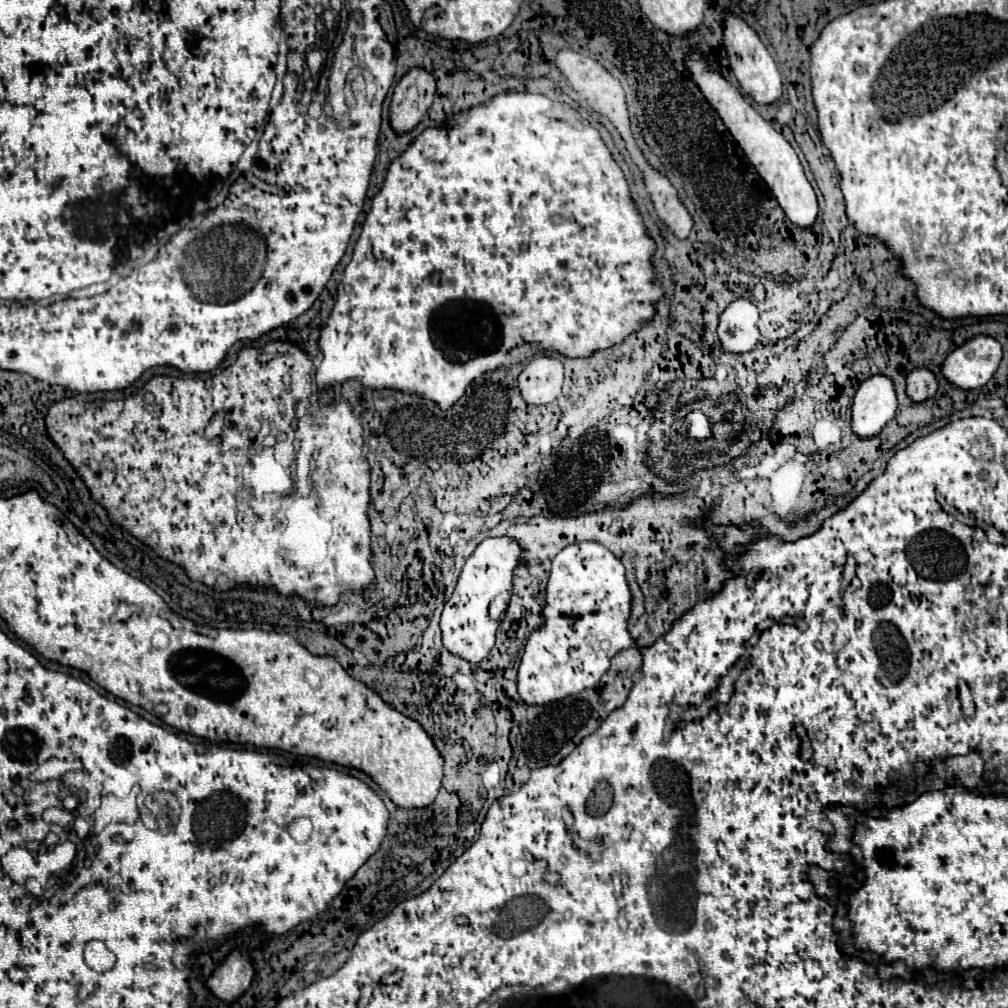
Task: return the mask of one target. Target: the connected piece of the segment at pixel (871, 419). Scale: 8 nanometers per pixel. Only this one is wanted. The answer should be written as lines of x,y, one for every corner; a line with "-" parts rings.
872,376
860,384
852,404
852,432
866,440
876,436
896,412
894,384
886,376

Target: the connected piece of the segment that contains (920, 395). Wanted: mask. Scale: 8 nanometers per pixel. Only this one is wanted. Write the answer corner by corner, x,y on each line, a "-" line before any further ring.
916,368
906,376
906,394
912,402
924,402
938,390
938,382
928,368

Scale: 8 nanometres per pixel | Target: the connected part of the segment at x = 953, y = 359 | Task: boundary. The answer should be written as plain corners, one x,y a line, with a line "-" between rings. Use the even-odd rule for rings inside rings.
974,336
964,346
948,354
942,376
962,390
982,388
998,370
1002,346
990,336

